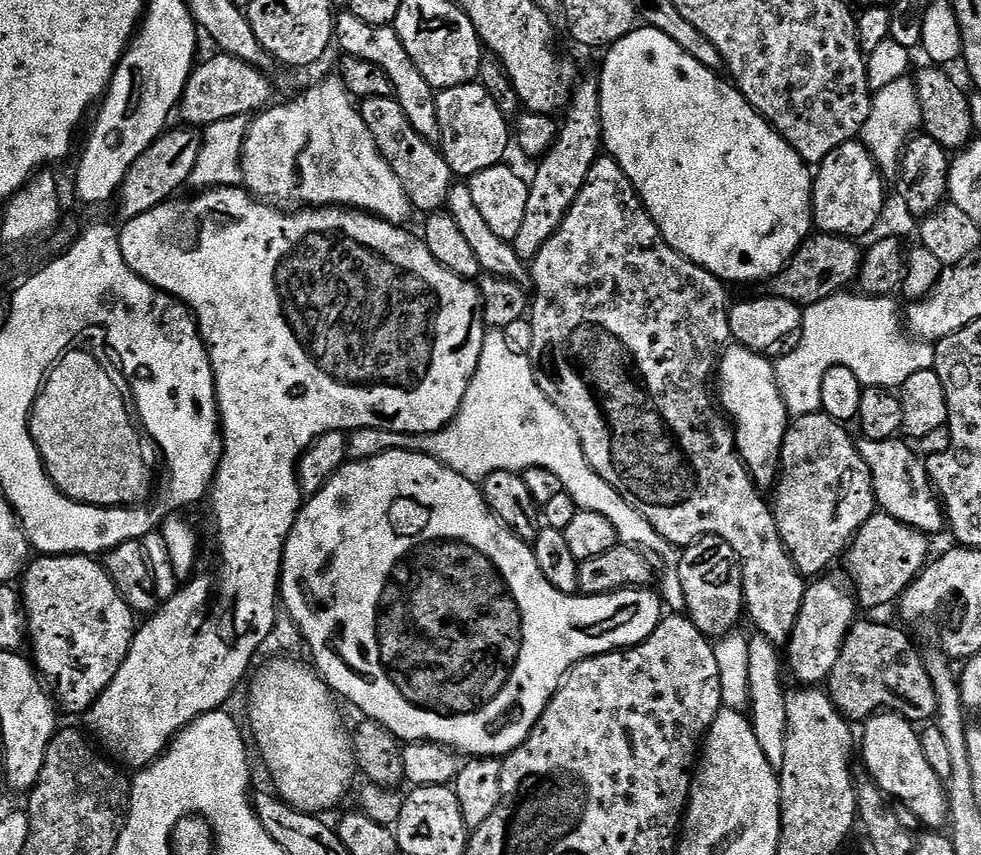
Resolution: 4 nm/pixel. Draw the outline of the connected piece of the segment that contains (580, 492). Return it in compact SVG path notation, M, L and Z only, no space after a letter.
M500 330L485 331L478 370L462 398L458 414L446 427L429 432L427 436L408 436L405 432L387 432L381 428L357 428L346 440L347 459L369 460L383 452L403 448L405 452L433 456L473 482L483 482L495 472L520 474L526 468L545 468L559 478L561 489L574 498L577 509L602 514L602 518L610 520L619 543L630 544L648 554L669 551L668 541L657 534L648 519L592 469L574 426L570 426L566 414L562 414L538 386L531 359L525 353L523 356L515 352L502 333Z

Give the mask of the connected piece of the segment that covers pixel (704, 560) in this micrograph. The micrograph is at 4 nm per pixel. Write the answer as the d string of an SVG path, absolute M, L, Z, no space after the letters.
M701 536L694 544L687 545L678 561L684 606L689 620L698 626L703 636L723 638L733 631L740 616L745 615L744 572L730 542L717 536Z

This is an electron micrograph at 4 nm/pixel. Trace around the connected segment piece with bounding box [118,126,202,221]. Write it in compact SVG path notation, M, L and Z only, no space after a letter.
M179 127L165 131L164 135L159 136L150 146L150 150L146 150L146 154L138 158L138 162L130 166L130 174L126 174L126 178L120 183L118 193L121 221L133 220L138 218L138 214L146 214L154 210L154 206L165 204L167 200L173 199L179 193L176 191L180 187L188 184L190 174L198 162L198 150L202 136L199 131L191 127Z

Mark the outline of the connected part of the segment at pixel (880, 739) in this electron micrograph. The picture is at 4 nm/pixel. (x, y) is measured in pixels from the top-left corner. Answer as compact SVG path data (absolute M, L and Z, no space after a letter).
M878 712L863 721L864 737L859 737L858 752L864 755L863 767L873 782L879 786L885 797L897 796L928 830L945 827L948 815L948 794L945 781L936 773L934 765L924 753L924 744L915 732L913 721L896 712Z

